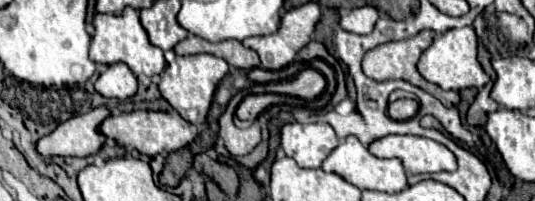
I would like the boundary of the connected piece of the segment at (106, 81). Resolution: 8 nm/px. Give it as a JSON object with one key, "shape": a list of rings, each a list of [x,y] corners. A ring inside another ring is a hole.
{"shape":[[[114,63],[96,79],[94,87],[104,97],[128,99],[136,93],[136,77],[128,65]]]}

